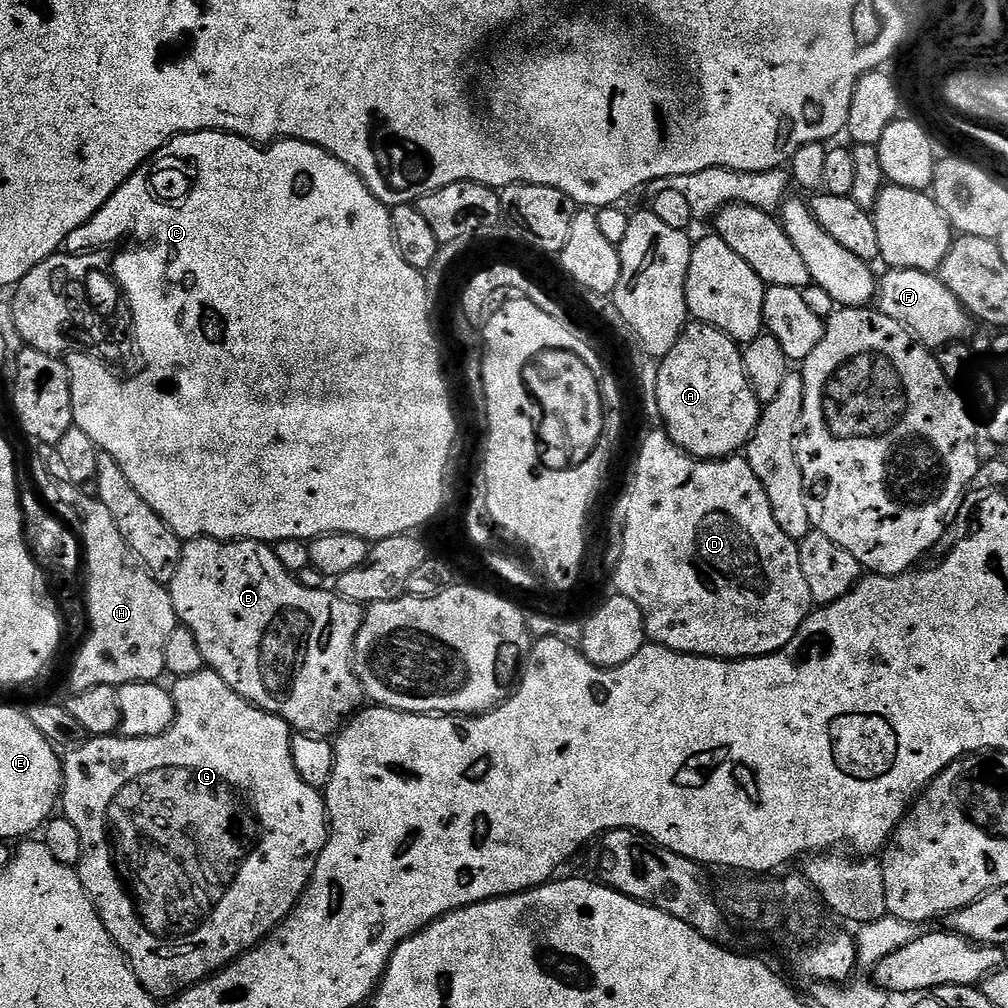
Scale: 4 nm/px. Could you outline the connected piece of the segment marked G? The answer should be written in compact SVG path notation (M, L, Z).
M210 670L179 677L173 684L176 685L171 685L170 691L176 716L165 732L154 738L130 738L119 734L94 736L73 747L68 752L69 756L65 755L62 760L62 815L74 822L74 830L78 830L78 838L82 838L82 858L78 865L80 881L94 902L110 938L114 938L114 942L124 951L138 982L142 982L147 992L157 998L179 996L227 968L232 961L265 940L296 909L296 903L312 881L316 863L328 841L325 797L317 789L306 786L298 770L294 770L294 732L288 723L242 698L242 694L230 690L230 686L226 686L226 682L222 682L222 678Z

